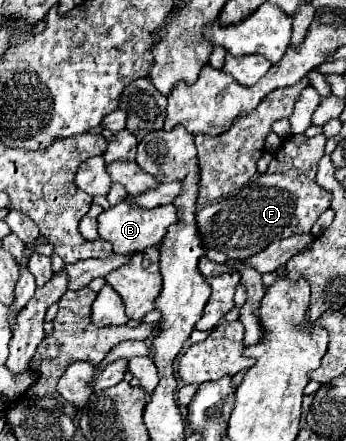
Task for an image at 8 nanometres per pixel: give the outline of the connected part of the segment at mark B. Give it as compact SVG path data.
M122 201L122 203L106 209L100 215L98 233L100 233L100 239L112 243L114 253L132 255L136 251L144 251L148 247L158 245L164 239L168 227L174 223L176 223L176 207L174 205L160 205L156 209L142 211L142 209L132 209L132 207L128 207L126 201Z

